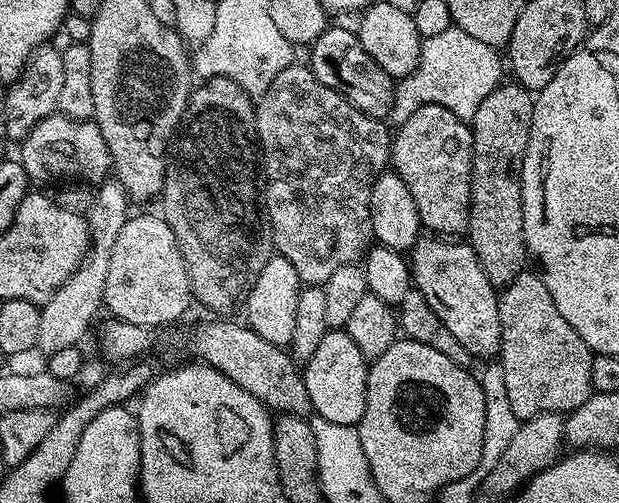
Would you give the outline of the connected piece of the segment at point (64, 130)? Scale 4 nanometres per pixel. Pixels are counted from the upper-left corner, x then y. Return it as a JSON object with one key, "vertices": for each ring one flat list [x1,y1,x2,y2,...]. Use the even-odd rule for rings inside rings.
{"vertices":[[57,112,49,114,26,138,21,139,22,155,20,161,31,183,38,182,94,182,107,181,112,170,108,144,100,128,87,120,81,122]]}

